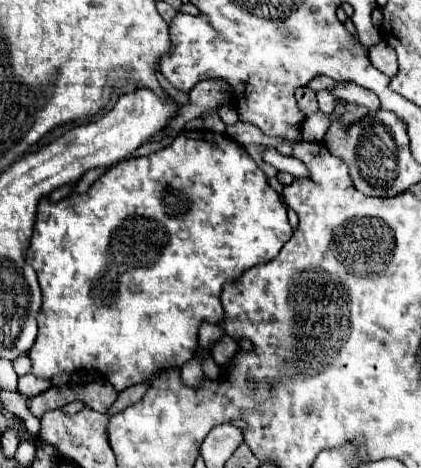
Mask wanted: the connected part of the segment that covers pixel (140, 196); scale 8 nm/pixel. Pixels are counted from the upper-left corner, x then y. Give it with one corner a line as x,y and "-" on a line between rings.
203,132
199,136
179,134
169,146
149,154
125,160
123,166
109,168
99,180
95,180
87,192
83,194
71,194
59,202
51,202
47,196
39,200
37,206
37,220
33,226
31,244
25,252
27,264
33,266
33,270
39,276
39,286
43,294
43,304
37,314
39,334
37,340
29,352
29,358
33,362
33,374
39,378
51,378
59,372
75,372
75,370
99,370
103,378
107,378
113,388
119,392
145,382
157,368
181,368
185,362
189,362
197,350
197,330
203,320
211,324
223,324
223,308
221,308
221,286
235,280
241,272
247,268
253,268
261,262
273,260
283,244
291,238
293,228
287,220
287,208
281,202
279,194
267,184
265,172
253,162
253,158
247,154
247,150
237,144
235,140
215,134
215,132

